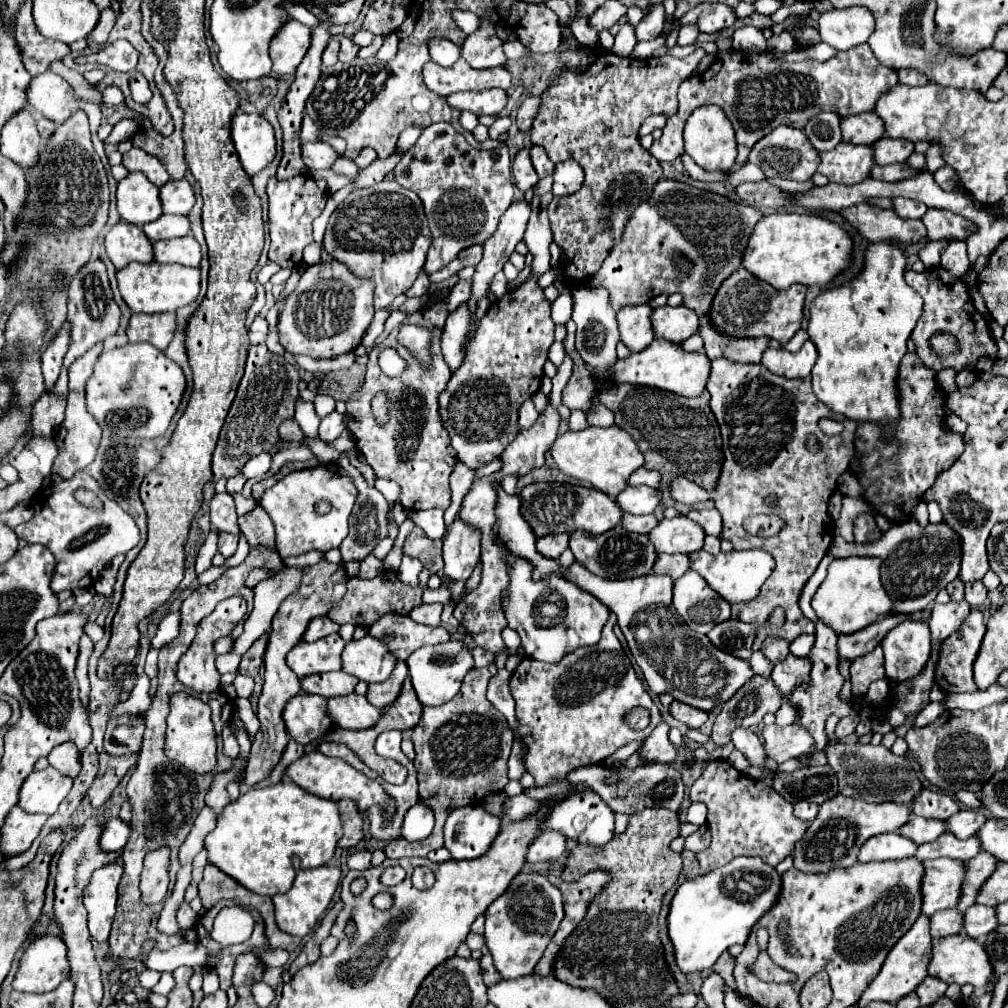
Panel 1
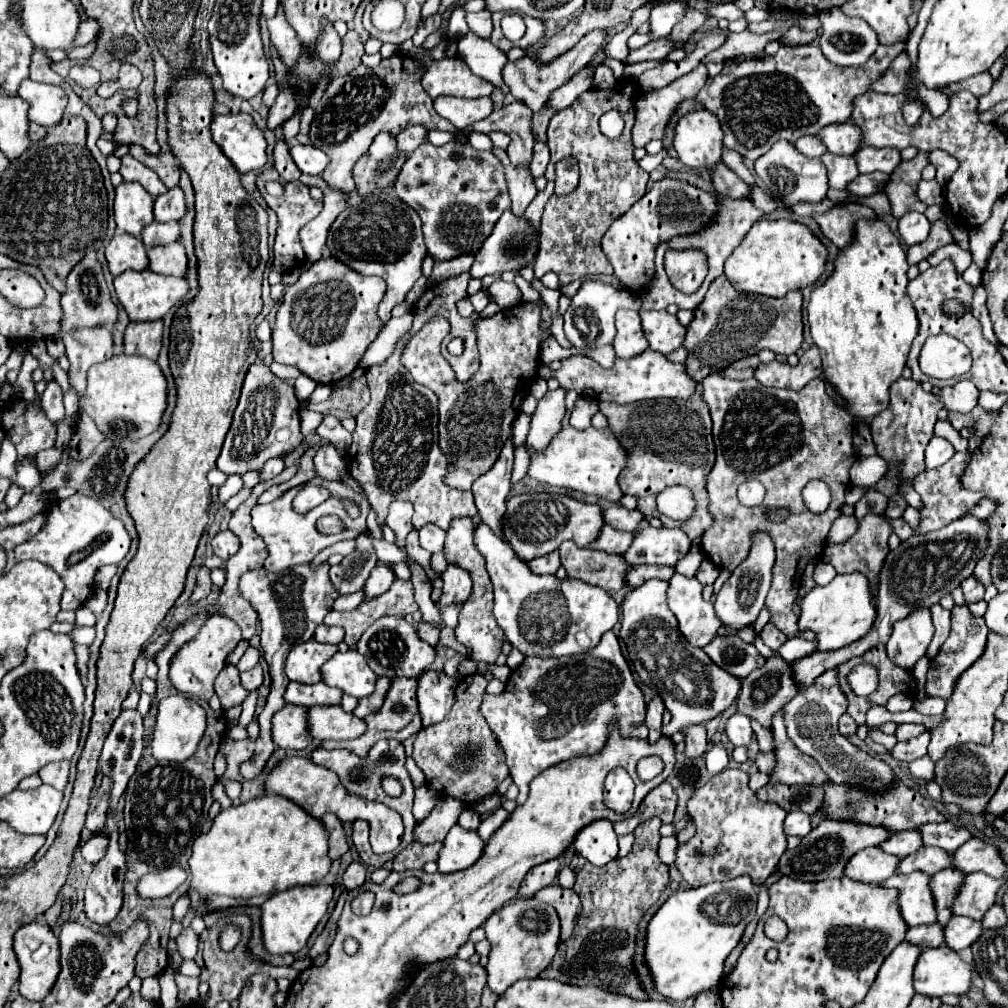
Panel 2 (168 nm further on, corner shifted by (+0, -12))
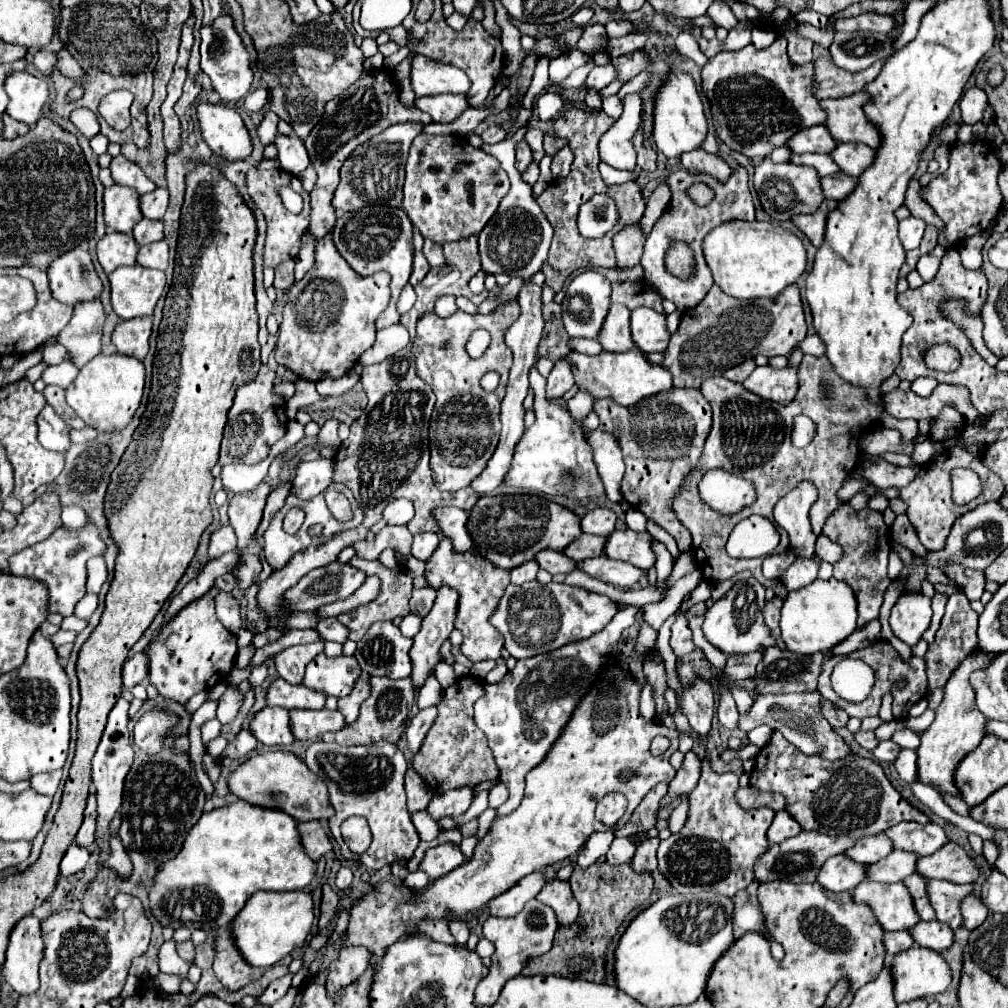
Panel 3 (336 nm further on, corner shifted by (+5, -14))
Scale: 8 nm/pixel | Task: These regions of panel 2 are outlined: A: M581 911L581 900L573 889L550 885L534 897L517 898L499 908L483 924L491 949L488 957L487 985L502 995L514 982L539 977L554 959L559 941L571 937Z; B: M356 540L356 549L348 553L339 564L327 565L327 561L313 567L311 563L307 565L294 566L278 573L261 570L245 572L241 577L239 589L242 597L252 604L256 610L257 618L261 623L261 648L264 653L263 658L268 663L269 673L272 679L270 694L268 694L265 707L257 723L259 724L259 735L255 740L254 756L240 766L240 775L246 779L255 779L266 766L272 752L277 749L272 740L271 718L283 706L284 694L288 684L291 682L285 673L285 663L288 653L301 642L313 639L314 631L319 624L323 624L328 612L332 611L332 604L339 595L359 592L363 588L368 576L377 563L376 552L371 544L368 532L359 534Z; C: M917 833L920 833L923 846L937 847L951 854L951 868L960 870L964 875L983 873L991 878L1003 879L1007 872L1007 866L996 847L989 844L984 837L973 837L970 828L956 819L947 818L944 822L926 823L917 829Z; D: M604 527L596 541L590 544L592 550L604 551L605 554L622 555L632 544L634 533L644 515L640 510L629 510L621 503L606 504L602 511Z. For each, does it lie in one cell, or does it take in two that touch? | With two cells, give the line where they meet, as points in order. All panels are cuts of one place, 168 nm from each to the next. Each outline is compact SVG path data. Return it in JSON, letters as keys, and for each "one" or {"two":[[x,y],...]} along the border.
{"A":{"two":[[534,897],[554,908],[560,924],[560,940]]},"B":{"two":[[328,566],[327,572],[331,585],[339,594]]},"C":{"two":[[972,837],[961,845],[951,855]]},"D":{"two":[[604,525],[610,525],[615,529],[631,531],[633,533]]}}

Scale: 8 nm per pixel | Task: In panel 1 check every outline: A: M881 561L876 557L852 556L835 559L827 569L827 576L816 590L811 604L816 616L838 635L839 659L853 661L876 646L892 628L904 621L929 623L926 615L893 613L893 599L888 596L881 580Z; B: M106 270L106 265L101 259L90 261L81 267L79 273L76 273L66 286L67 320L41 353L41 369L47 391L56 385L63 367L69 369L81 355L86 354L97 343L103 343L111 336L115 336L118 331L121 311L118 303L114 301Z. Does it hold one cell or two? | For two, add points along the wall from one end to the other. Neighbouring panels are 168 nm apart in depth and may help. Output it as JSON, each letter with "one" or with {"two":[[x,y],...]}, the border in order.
{"A":{"two":[[892,613],[880,617],[857,632],[838,635]]},"B":{"two":[[67,319],[69,340],[62,361],[63,366]]}}

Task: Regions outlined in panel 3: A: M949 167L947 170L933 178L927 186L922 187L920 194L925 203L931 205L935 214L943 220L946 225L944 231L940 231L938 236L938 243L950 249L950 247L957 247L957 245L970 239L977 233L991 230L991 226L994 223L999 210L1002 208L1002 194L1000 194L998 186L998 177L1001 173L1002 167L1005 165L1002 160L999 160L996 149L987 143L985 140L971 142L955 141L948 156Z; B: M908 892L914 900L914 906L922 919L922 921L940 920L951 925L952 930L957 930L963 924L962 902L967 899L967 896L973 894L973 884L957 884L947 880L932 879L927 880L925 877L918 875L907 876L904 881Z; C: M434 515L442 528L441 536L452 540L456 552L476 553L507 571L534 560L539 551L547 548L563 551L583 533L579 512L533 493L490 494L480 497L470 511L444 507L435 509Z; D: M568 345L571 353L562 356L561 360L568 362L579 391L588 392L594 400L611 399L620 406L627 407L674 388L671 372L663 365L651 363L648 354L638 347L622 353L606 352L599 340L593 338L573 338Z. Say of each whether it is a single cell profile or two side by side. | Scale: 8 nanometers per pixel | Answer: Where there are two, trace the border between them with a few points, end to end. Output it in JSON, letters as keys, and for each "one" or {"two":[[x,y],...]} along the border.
{"A":"one","B":{"two":[[928,880],[926,882],[926,892],[936,919]]},"C":{"two":[[468,511],[467,526],[476,552]]},"D":{"two":[[603,350],[594,355],[580,353],[575,350],[571,351]]}}

